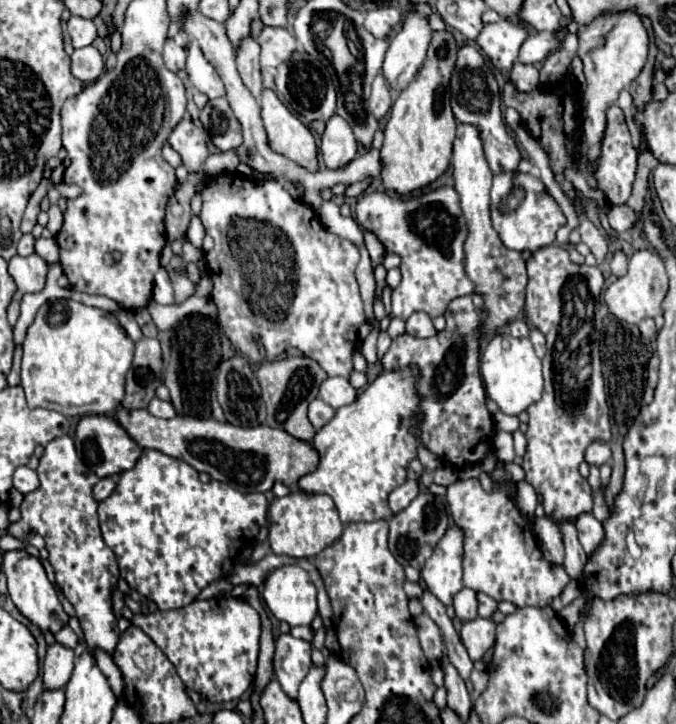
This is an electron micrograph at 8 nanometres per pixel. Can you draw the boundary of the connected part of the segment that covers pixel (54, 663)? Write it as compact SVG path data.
M58 643L48 647L44 667L42 667L44 691L62 689L68 683L72 669L74 669L74 651L72 649L66 649Z

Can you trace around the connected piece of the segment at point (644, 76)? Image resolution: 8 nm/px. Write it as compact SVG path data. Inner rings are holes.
M652 29L648 33L650 33L650 39L652 39L648 61L646 61L644 69L640 71L640 75L630 83L630 95L634 99L636 109L644 109L652 101L652 67L654 67L654 57L656 57L656 43L654 43Z

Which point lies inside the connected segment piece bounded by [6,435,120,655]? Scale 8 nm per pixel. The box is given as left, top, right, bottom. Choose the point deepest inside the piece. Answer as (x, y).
(62, 510)

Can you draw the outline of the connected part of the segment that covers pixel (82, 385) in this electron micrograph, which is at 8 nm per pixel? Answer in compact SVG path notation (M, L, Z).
M72 299L48 301L38 309L22 343L22 387L26 391L28 407L54 409L66 417L112 413L124 399L124 377L132 365L132 355L134 343L108 311L88 307Z

